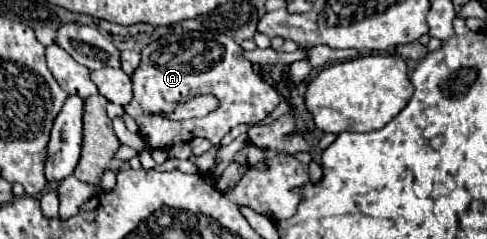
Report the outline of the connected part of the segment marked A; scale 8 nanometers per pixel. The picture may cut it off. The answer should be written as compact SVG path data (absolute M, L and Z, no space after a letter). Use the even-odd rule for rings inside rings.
M188 31L182 35L166 35L158 41L152 41L148 47L142 49L142 61L138 69L132 73L132 89L134 97L132 101L124 107L124 111L136 121L138 125L138 135L142 141L152 147L152 149L170 149L178 143L188 143L194 137L204 137L212 145L218 145L224 135L230 133L230 129L238 125L254 125L258 121L264 121L280 103L280 95L272 85L268 85L254 69L252 63L244 57L242 47L228 35L214 35L210 31ZM198 95L214 95L220 105L214 109L210 115L200 117L200 119L188 119L188 121L168 121L160 117L164 107L176 107L178 103L184 103L192 97ZM144 113L152 113L152 117L146 117Z

